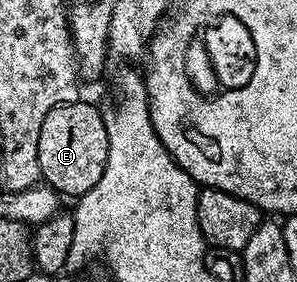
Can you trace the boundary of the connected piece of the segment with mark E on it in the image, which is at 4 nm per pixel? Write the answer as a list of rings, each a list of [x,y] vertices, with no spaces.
[[[86,101],[65,103],[47,113],[39,131],[41,178],[62,196],[80,197],[95,189],[107,165],[107,125],[104,114]]]

